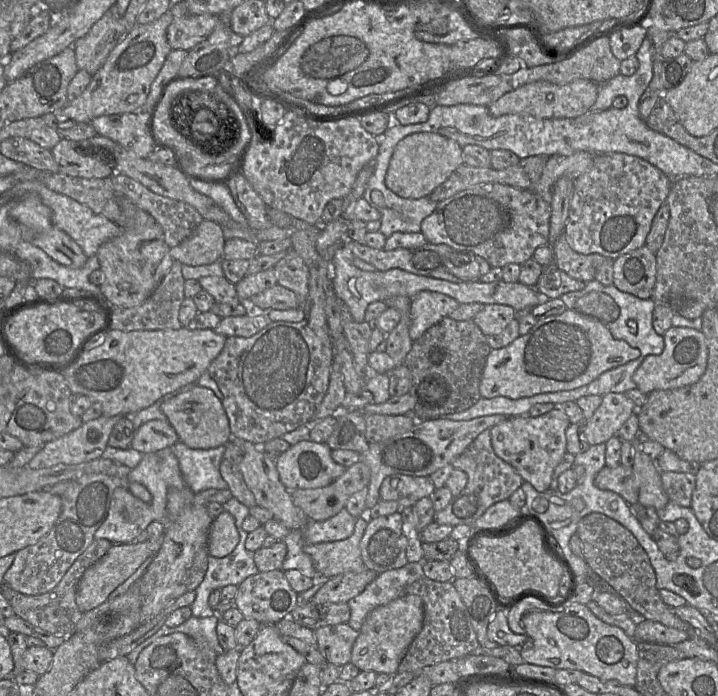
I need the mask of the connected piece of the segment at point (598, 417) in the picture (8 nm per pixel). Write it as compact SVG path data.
M625 393L602 396L602 402L592 417L584 421L584 435L589 445L605 444L616 436L633 412L636 412L636 406Z

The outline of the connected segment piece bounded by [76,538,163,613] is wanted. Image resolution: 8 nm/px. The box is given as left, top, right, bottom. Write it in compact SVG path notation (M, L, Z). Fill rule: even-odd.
M163 538L148 539L138 543L112 545L100 560L85 571L79 582L76 592L76 603L80 611L86 613L105 603L109 595L125 582L148 557L155 556L158 553L162 543Z

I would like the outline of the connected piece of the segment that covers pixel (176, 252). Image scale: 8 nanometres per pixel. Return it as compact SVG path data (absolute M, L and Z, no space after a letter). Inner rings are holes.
M203 219L187 238L171 247L169 253L182 264L207 265L222 259L225 241L223 228Z

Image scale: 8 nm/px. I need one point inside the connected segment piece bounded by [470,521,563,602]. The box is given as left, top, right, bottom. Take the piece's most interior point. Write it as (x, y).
(517, 563)

